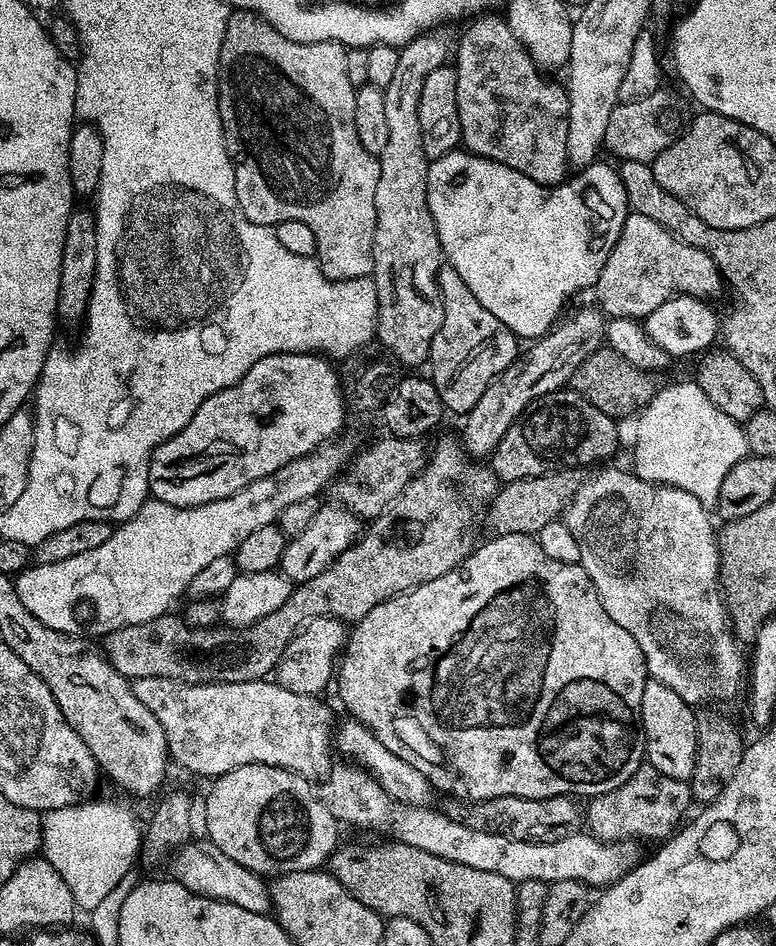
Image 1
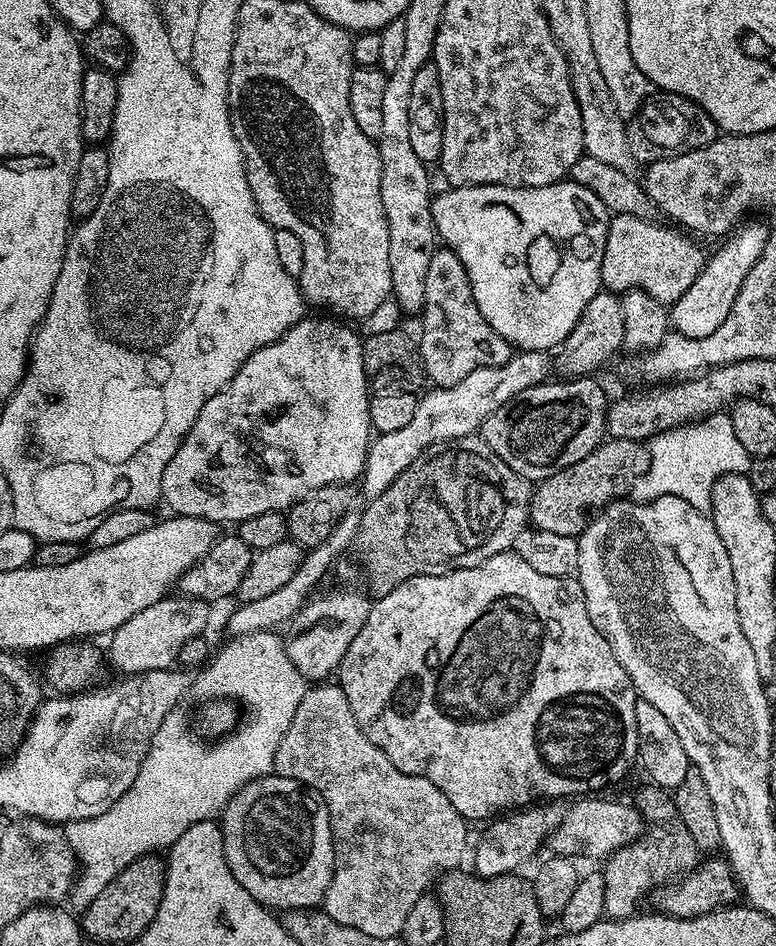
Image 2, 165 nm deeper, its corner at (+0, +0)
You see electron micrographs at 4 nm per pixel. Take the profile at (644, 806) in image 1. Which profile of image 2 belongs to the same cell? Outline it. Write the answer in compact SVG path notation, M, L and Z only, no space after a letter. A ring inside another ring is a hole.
M647 787L634 799L634 806L644 819L644 835L613 852L602 864L606 882L604 914L610 920L625 920L637 915L639 908L636 907L652 891L655 893L679 880L698 863L696 843L690 838L690 830L686 830L682 818L678 818L675 799L663 788Z

